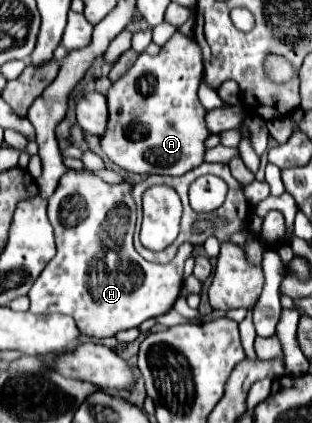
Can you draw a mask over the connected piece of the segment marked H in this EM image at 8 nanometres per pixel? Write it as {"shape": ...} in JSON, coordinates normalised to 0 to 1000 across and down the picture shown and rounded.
{"shape":[[[298,421],[298,440],[285,440],[285,454],[304,454],[304,463],[285,468],[285,496],[279,482],[266,496],[228,496],[240,478],[228,459],[247,459],[247,449],[202,449],[196,468],[176,459],[157,473],[151,511],[176,544],[183,600],[93,686],[93,738],[215,742],[240,752],[260,790],[337,799],[516,747],[554,723],[587,676],[587,624],[612,605],[619,582],[580,577],[567,605],[542,624],[490,624],[452,610],[426,586],[426,440],[413,430],[362,440],[324,430],[311,444],[304,426],[311,421]]]}

